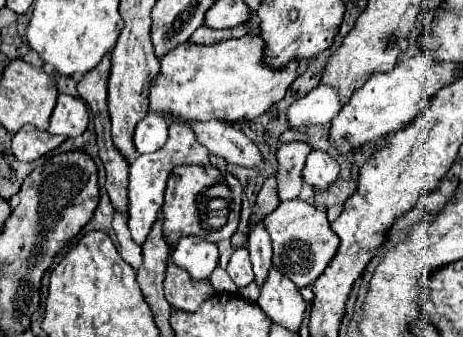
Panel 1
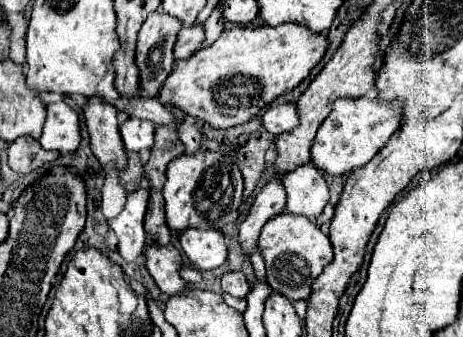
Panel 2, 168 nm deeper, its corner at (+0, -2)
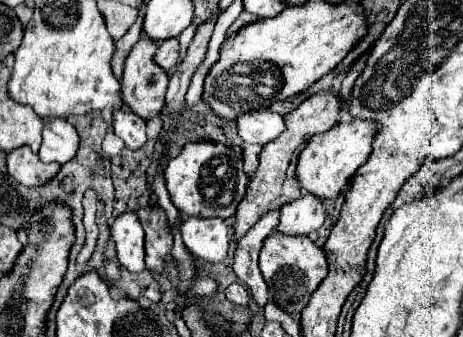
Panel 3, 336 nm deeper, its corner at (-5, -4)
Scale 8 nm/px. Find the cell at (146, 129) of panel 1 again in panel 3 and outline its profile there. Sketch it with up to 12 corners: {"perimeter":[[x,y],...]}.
{"perimeter":[[113,110],[113,132],[129,150],[147,142],[145,122]]}

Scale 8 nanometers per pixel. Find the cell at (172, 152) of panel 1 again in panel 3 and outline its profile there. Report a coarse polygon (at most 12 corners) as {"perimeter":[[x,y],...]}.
{"perimeter":[[135,212],[113,220],[117,260],[145,270],[143,228]]}

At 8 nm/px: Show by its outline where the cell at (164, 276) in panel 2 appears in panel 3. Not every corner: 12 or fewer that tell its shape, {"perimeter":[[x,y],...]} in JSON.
{"perimeter":[[161,206],[135,210],[145,230],[145,264],[161,272],[173,236]]}

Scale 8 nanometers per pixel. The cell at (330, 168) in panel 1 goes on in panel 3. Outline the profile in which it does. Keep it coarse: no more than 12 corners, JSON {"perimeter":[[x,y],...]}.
{"perimeter":[[309,194],[281,208],[277,232],[307,236],[325,220]]}

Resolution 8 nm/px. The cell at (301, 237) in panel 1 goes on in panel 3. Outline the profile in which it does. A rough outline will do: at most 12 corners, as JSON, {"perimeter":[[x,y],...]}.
{"perimeter":[[275,234],[259,268],[269,298],[299,316],[327,276],[311,238]]}

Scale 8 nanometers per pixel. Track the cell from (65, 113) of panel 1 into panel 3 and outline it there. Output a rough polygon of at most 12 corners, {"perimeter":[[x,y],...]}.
{"perimeter":[[63,118],[43,128],[41,162],[65,164],[79,148],[77,130]]}

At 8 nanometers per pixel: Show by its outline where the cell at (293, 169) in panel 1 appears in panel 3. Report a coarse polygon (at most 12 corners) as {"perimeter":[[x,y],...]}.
{"perimeter":[[279,212],[265,214],[239,240],[233,270],[259,308],[267,284],[259,250],[273,234]]}

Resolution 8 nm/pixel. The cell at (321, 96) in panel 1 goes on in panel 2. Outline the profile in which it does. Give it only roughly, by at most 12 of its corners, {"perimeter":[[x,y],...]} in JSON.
{"perimeter":[[296,104],[268,108],[262,122],[280,136],[300,124]]}

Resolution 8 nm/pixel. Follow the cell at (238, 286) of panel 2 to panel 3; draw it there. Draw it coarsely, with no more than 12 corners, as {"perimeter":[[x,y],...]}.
{"perimeter":[[239,282],[227,286],[227,300],[247,306],[251,296]]}

